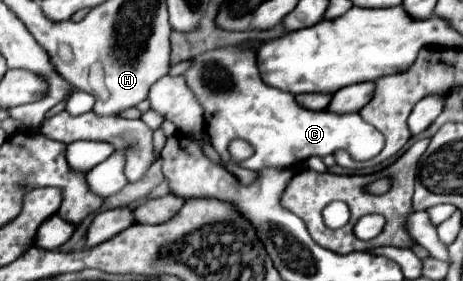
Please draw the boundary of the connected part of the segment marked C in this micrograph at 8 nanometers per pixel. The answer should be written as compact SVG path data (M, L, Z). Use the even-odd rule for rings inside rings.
M221 47L221 49L209 51L209 53L203 53L197 59L193 59L193 65L185 73L185 79L187 79L187 85L193 89L195 97L199 99L199 103L203 105L205 129L211 137L212 147L223 159L223 163L229 163L227 147L233 139L245 139L253 145L255 153L249 159L239 163L239 167L253 169L253 171L259 171L263 167L291 167L313 155L319 155L319 157L331 155L337 149L345 149L353 159L365 161L383 149L383 135L373 125L365 123L359 113L331 113L327 109L325 111L307 111L305 107L301 107L295 101L293 95L289 95L285 91L277 91L273 87L265 87L261 83L259 71L257 71L255 53L249 49L243 51L241 47ZM235 105L237 105L237 117L227 117L227 113L231 109L235 109Z

